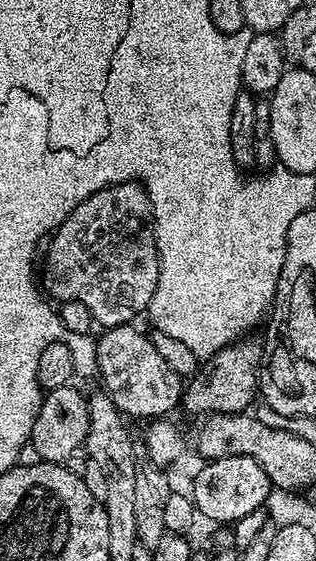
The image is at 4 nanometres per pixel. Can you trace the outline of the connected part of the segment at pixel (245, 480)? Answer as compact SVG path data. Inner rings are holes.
M222 457L203 464L204 468L192 483L190 498L197 512L212 525L235 525L246 513L254 513L265 506L268 494L274 491L272 478L254 461L254 457Z

